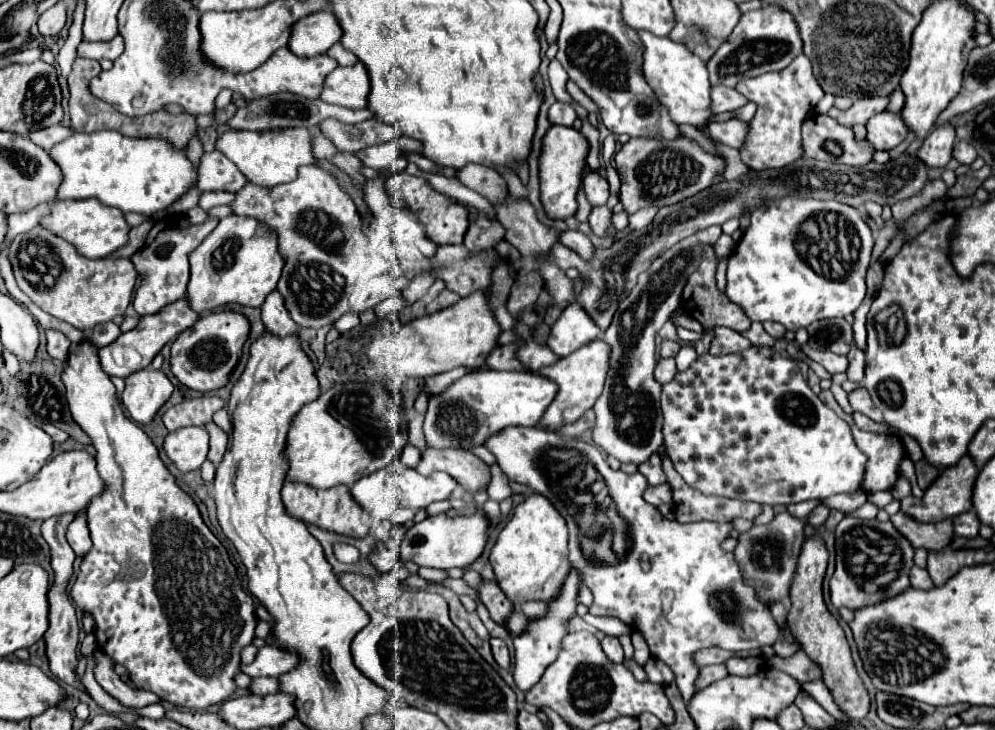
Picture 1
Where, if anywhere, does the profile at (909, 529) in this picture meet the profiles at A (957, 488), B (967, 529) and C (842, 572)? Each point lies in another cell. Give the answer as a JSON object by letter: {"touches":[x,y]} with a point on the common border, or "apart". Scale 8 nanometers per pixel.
{"A":{"touches":[921,521]},"B":{"touches":[952,527]},"C":{"touches":[902,534]}}

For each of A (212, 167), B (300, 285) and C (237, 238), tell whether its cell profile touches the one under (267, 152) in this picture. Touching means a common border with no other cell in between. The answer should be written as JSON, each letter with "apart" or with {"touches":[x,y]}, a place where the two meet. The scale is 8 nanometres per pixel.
{"A":{"touches":[233,164]},"B":{"touches":[284,182]},"C":"apart"}

